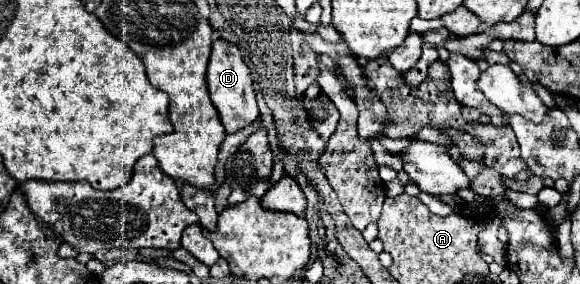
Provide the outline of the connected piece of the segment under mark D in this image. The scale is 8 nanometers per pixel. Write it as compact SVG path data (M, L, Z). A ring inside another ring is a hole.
M218 39L212 43L212 53L210 53L210 63L206 71L206 81L208 81L208 91L214 107L220 113L220 121L228 133L234 133L246 125L250 125L258 117L258 105L256 105L256 91L252 87L252 75L250 67L246 65L242 51L224 39Z

